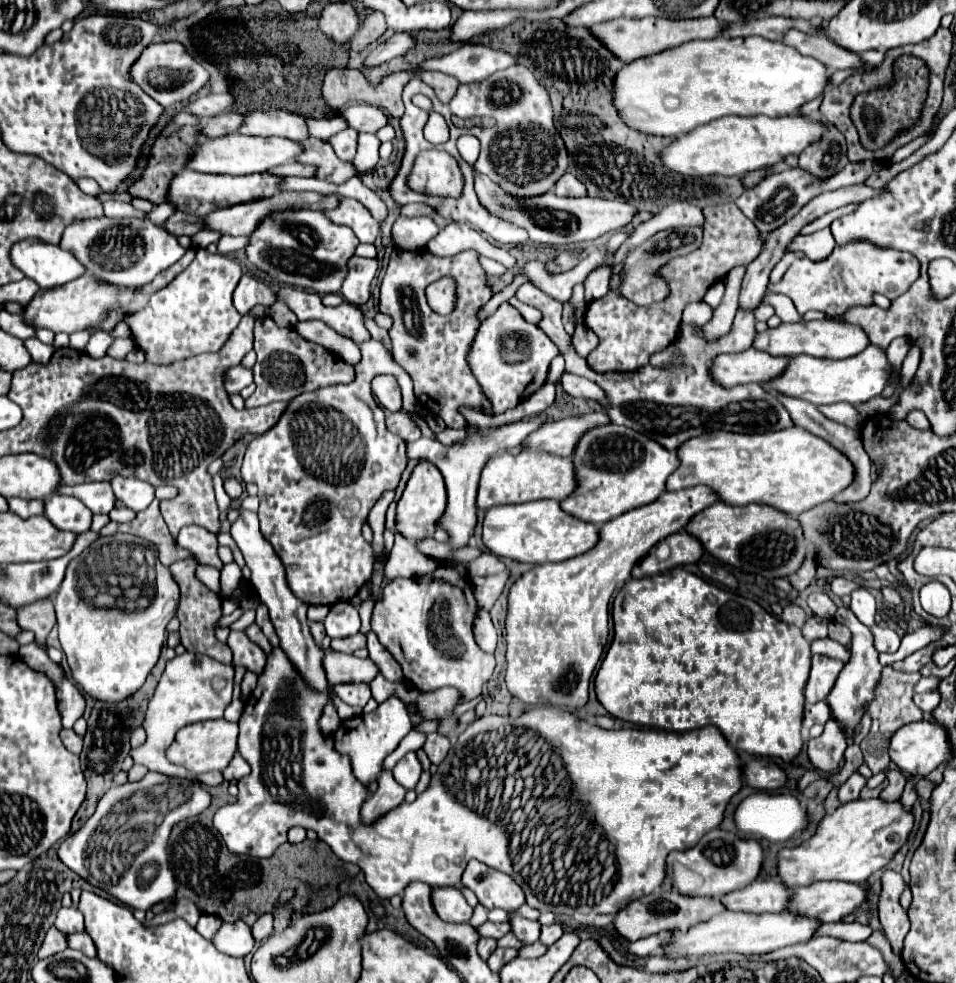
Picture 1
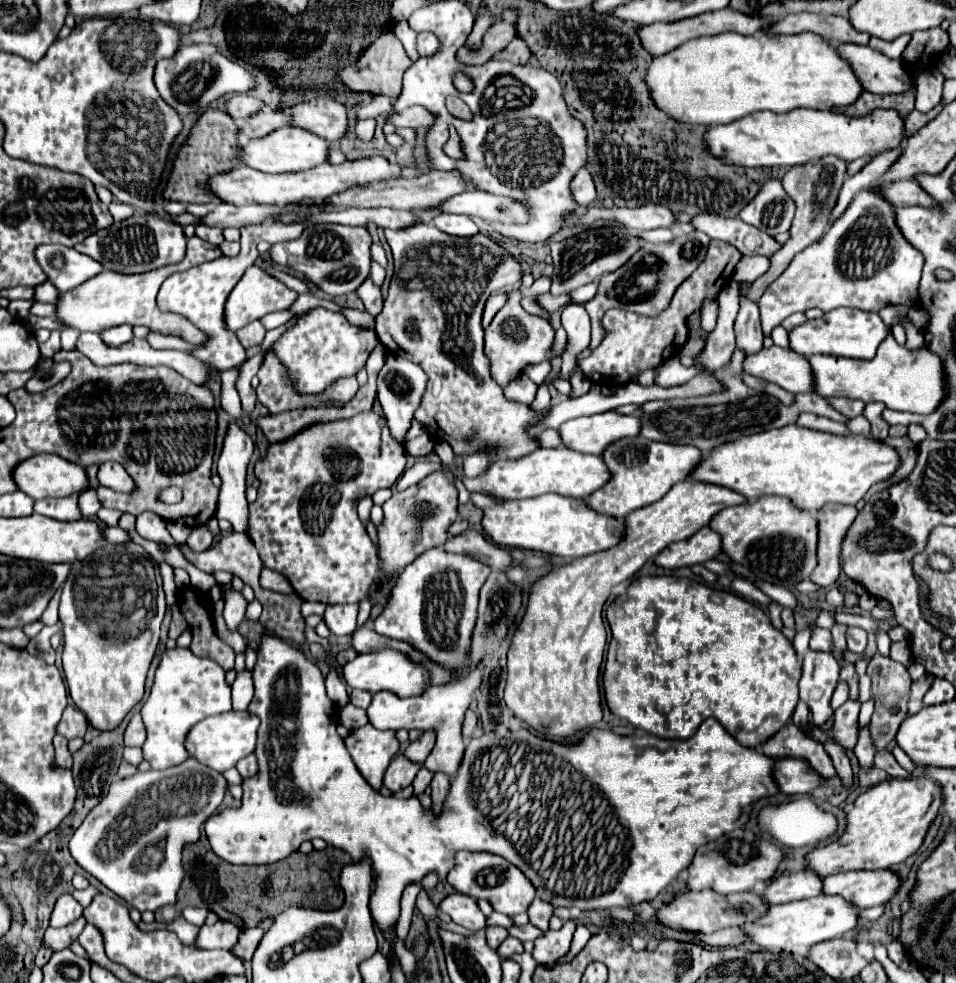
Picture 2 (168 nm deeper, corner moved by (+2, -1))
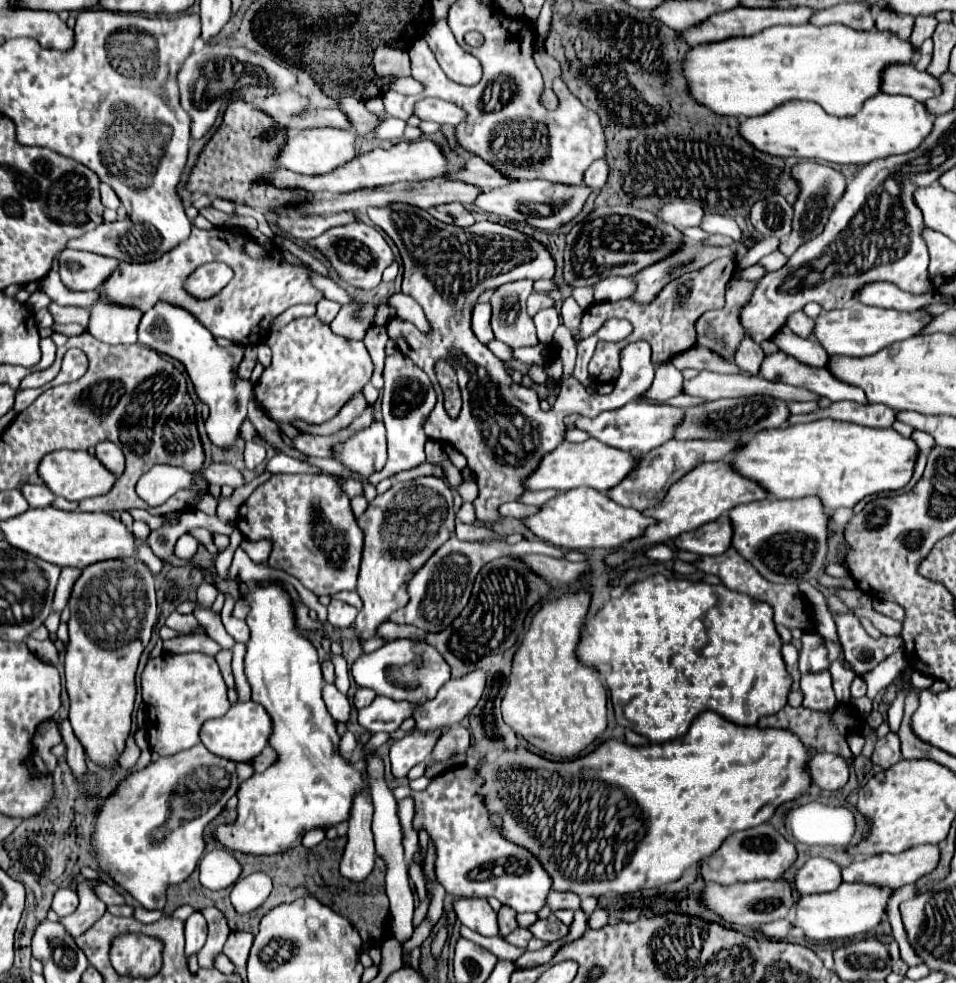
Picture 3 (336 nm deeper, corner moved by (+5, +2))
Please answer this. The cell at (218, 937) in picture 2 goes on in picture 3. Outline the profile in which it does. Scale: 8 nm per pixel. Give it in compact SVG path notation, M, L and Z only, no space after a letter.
M193 912L185 922L185 958L197 954L207 940L207 922L201 912Z

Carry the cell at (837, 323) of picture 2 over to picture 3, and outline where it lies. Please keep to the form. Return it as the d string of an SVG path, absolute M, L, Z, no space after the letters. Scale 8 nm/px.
M855 300L855 314L853 314L853 308L841 308L841 310L819 314L815 318L815 328L811 332L811 338L815 338L827 350L827 354L871 356L893 342L915 336L929 320L931 318L919 310L913 314L901 314L897 310L881 310L881 308L865 306Z

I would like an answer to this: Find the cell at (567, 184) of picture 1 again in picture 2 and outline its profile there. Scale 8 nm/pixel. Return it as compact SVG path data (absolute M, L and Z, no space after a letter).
M580 169L576 173L576 177L572 179L572 193L574 193L574 199L584 207L596 199L596 187L588 169Z

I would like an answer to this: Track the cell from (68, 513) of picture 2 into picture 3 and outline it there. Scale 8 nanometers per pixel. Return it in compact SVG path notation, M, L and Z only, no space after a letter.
M25 486L21 488L21 492L31 508L47 508L55 502L55 494L49 492L47 486Z

